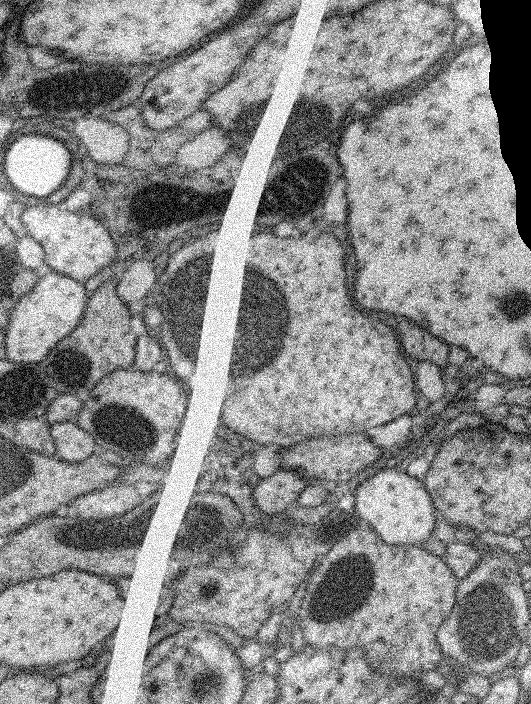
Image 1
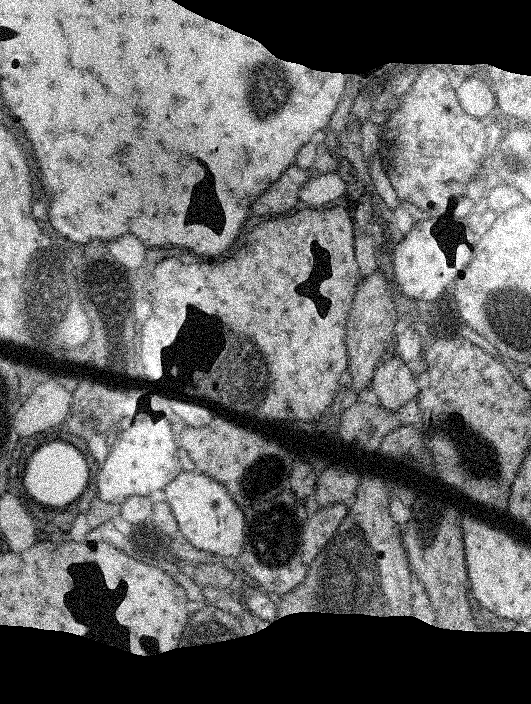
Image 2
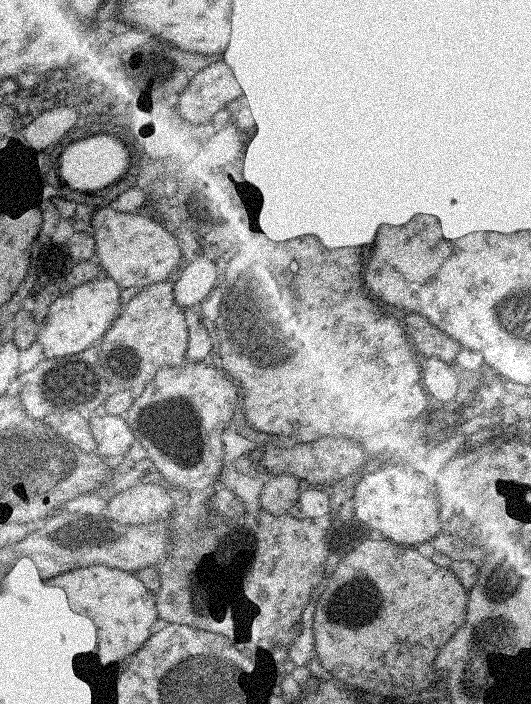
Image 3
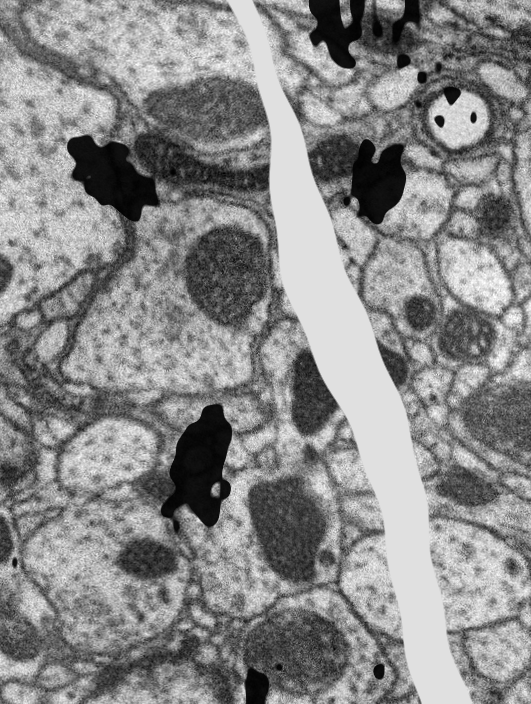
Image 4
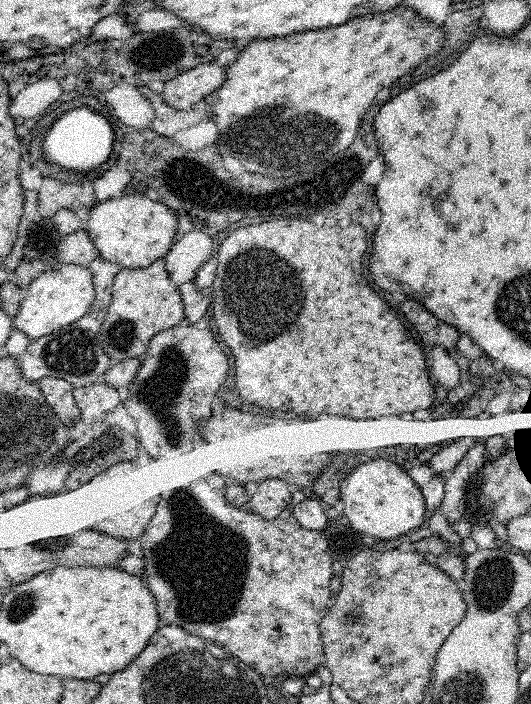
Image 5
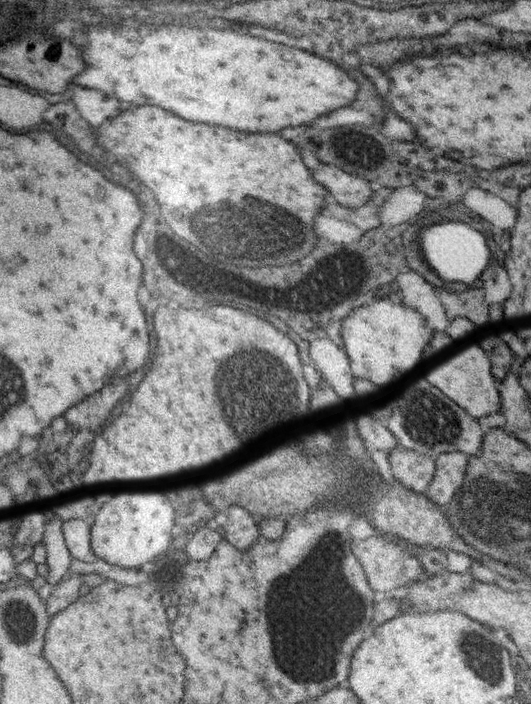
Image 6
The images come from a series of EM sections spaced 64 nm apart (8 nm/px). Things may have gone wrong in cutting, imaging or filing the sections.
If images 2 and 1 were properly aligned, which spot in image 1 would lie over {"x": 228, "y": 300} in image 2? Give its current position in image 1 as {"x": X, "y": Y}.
{"x": 312, "y": 311}

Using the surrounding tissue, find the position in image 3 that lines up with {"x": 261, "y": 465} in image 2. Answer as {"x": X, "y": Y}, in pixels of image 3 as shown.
{"x": 132, "y": 362}

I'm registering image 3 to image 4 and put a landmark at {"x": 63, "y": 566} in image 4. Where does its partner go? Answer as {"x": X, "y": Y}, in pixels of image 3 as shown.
{"x": 428, "y": 610}

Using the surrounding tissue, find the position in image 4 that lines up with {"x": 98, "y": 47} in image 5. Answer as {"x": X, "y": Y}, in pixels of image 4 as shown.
{"x": 440, "y": 27}

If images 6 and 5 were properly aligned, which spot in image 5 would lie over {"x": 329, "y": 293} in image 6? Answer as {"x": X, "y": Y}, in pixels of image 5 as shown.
{"x": 191, "y": 193}

